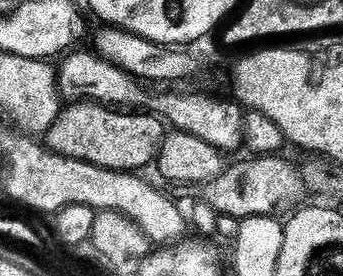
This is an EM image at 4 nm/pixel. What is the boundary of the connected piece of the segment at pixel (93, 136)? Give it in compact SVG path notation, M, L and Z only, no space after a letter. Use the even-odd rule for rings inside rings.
M73 102L68 106L62 107L59 118L51 126L51 130L45 133L43 140L49 151L82 160L88 164L94 164L100 168L106 168L112 172L132 172L145 170L145 168L156 161L161 153L161 143L167 135L167 128L156 115L153 114L134 114L129 110L114 110L108 106L100 106L88 102Z

